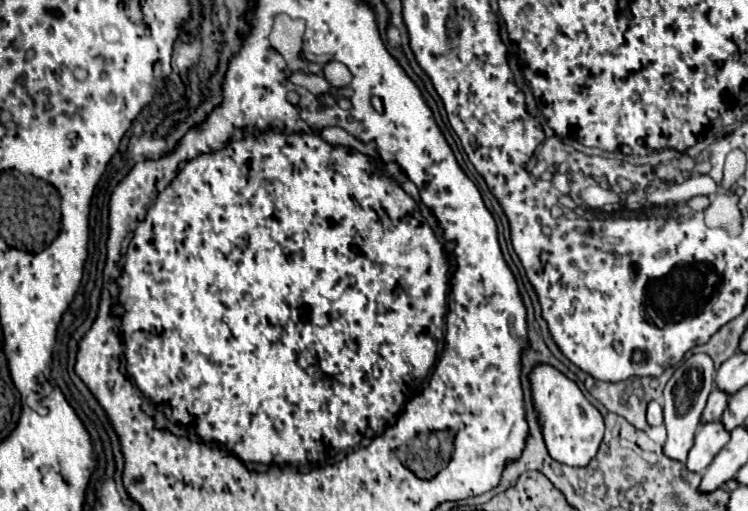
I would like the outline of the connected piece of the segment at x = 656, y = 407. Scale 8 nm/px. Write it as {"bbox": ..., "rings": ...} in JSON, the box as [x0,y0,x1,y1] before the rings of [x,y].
{"bbox":[646,401,662,427],"rings":[[[650,401],[650,403],[648,403],[646,419],[648,419],[648,425],[652,425],[652,427],[662,425],[662,405],[656,403],[656,401]]]}

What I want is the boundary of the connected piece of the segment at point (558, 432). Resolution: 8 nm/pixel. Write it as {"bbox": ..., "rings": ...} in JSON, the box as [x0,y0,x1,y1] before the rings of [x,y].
{"bbox":[532,365,604,467],"rings":[[[538,365],[532,375],[532,395],[536,409],[540,413],[542,423],[542,435],[548,447],[548,453],[570,467],[584,467],[588,465],[600,447],[602,435],[604,435],[604,421],[600,411],[584,397],[580,387],[570,381],[566,375],[562,375],[558,369],[550,365]]]}

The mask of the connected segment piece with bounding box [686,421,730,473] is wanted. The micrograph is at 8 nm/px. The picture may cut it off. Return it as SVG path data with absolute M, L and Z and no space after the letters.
M720 421L700 425L694 437L694 445L688 453L686 467L694 473L702 473L718 455L718 451L728 443L728 439L730 439L730 433L724 429Z

